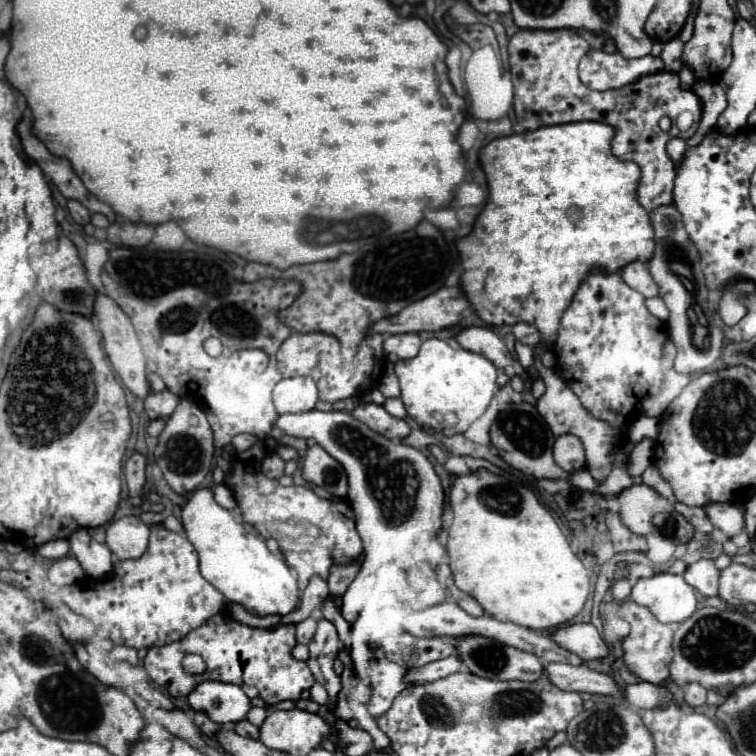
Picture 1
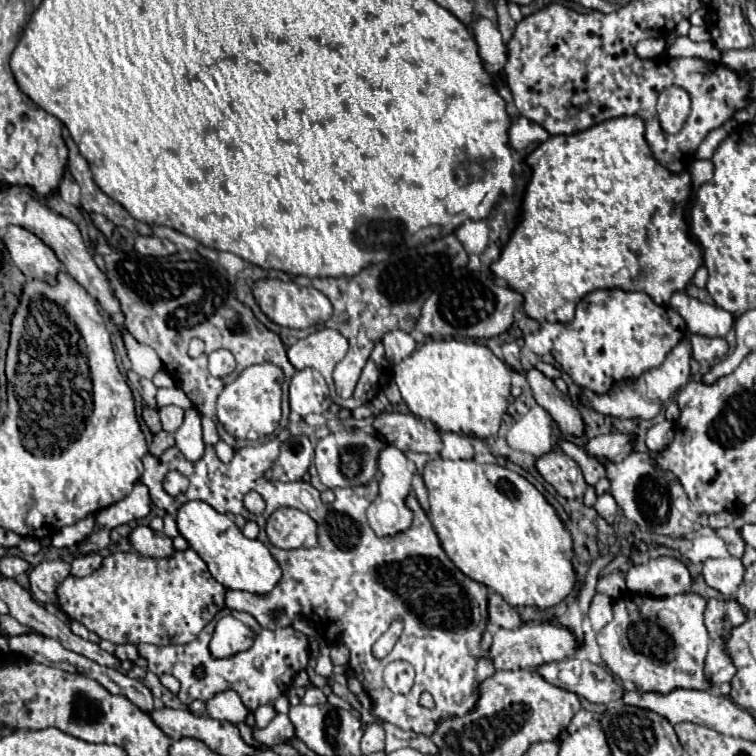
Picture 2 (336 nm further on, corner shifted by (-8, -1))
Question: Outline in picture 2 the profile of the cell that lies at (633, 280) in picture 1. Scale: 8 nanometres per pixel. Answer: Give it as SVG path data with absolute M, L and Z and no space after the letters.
M684 291L674 293L670 299L670 307L680 313L680 317L686 321L686 327L692 333L704 335L704 337L724 337L732 325L734 315L708 303L700 303L698 299L688 297Z

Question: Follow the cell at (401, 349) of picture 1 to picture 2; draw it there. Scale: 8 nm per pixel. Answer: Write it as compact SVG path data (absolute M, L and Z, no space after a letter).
M400 329L386 333L382 343L384 343L386 359L390 361L390 365L400 363L404 357L412 355L412 351L416 349L416 341L412 339L412 335L406 331L400 331Z

